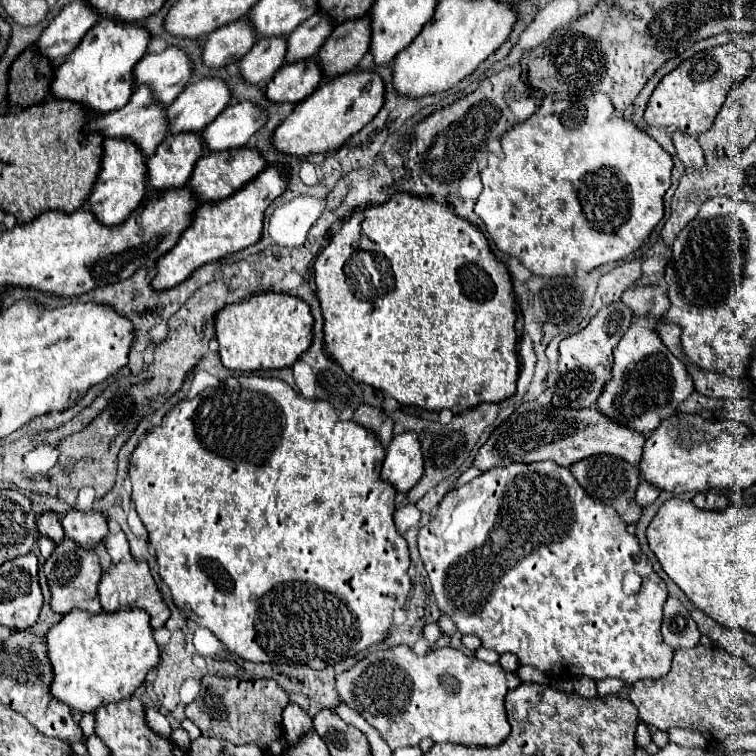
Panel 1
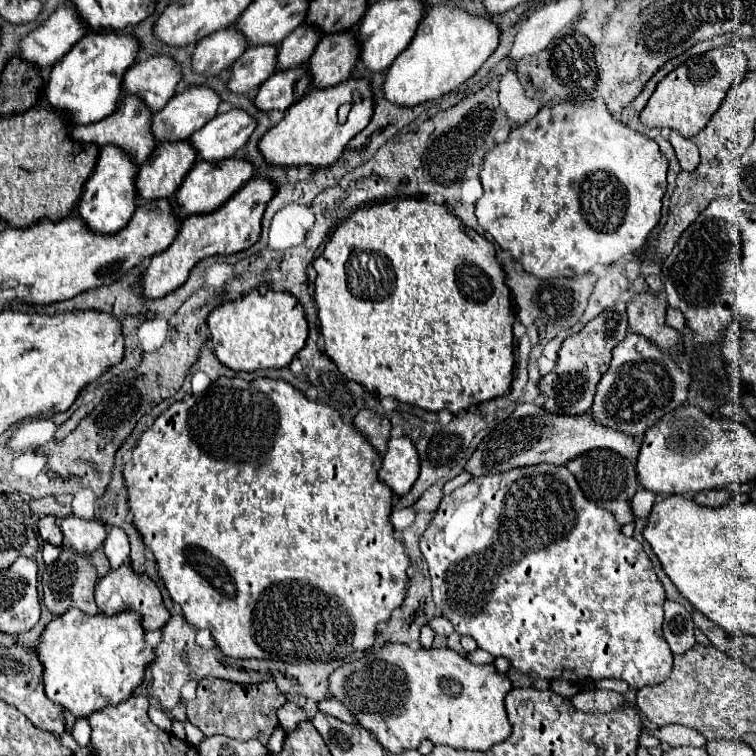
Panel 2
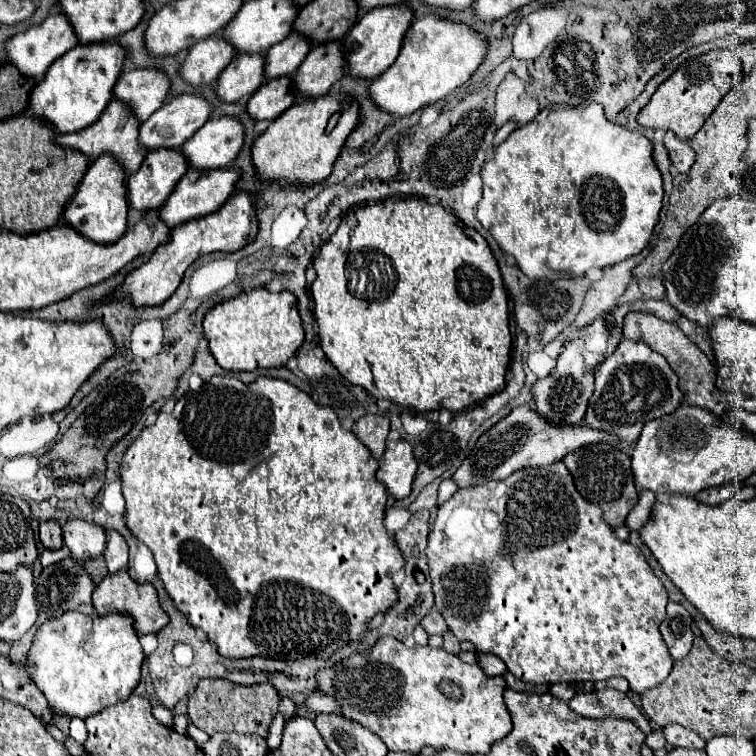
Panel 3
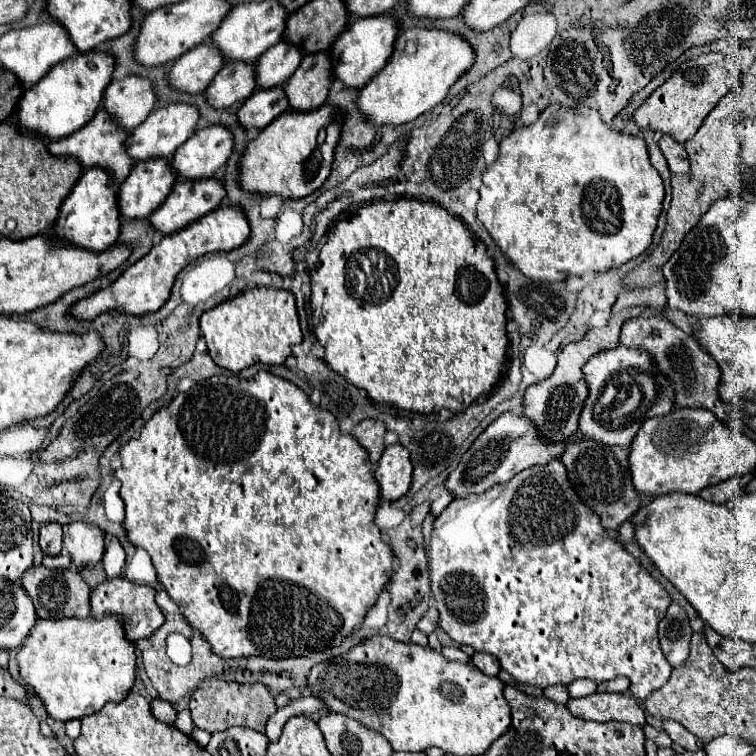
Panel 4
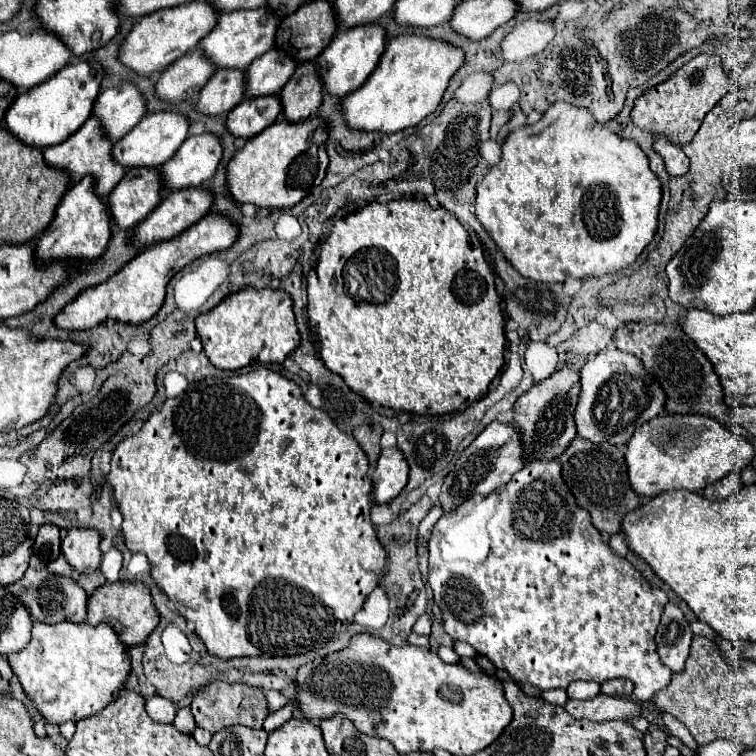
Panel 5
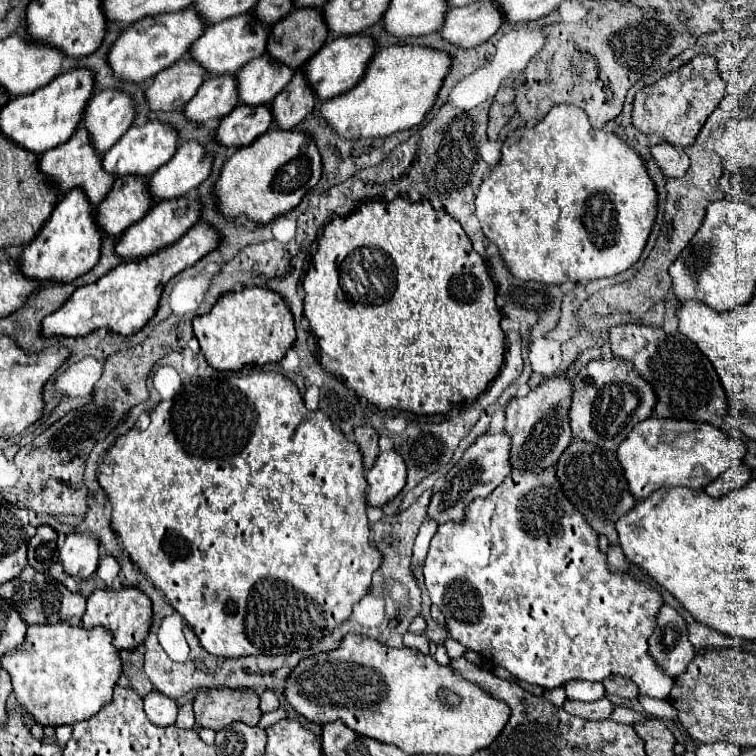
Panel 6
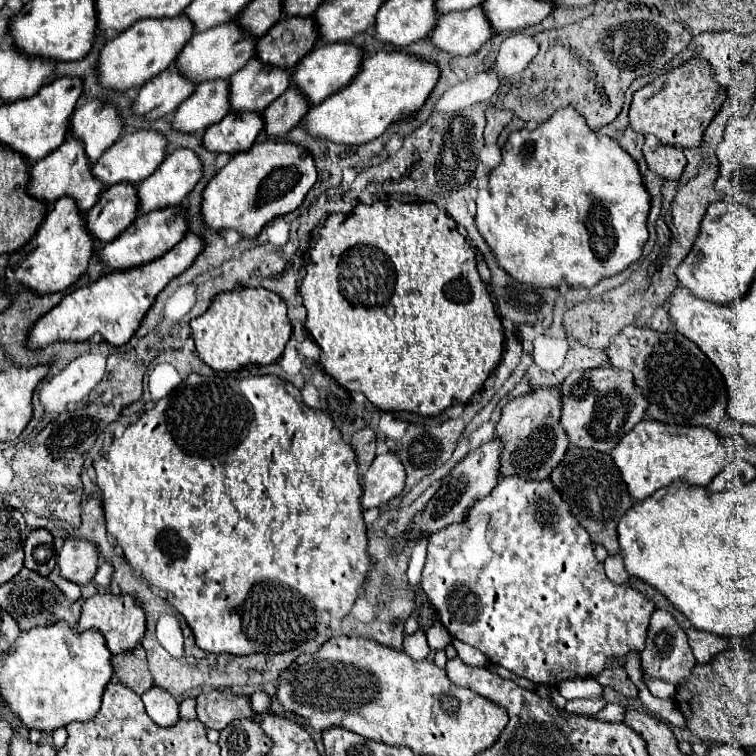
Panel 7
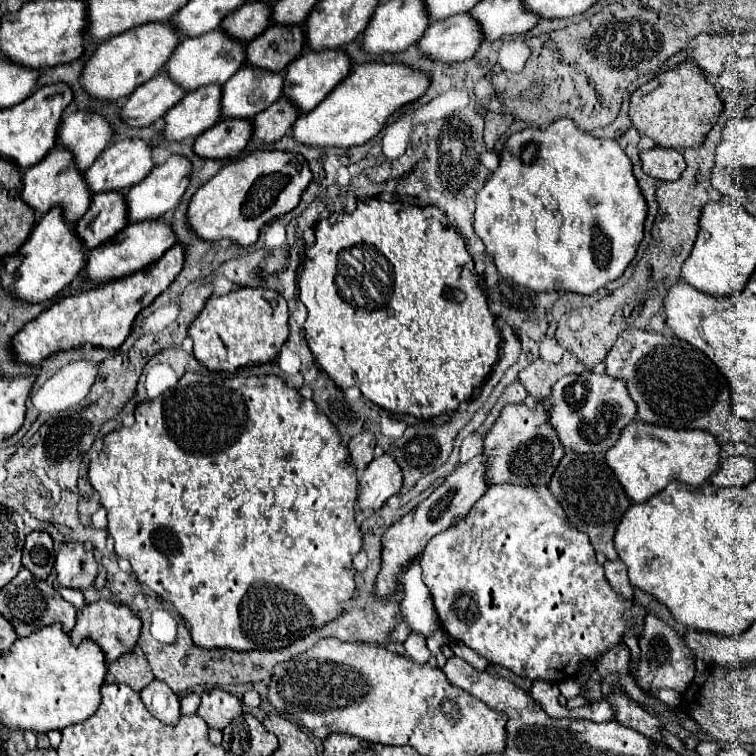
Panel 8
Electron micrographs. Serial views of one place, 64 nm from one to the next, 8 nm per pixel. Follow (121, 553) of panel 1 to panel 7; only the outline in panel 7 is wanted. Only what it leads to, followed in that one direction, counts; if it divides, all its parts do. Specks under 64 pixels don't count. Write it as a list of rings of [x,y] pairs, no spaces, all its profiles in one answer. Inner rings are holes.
[[[102,562],[100,568],[98,568],[98,572],[96,572],[96,576],[94,576],[94,582],[98,586],[106,588],[106,586],[110,586],[110,574],[112,574],[112,566],[106,564],[106,562]]]

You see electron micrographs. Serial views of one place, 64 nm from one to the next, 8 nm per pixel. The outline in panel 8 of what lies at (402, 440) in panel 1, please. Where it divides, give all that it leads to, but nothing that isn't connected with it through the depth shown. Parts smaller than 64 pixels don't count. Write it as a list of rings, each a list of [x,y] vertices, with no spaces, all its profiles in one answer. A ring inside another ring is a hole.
[[[388,454],[374,458],[360,476],[358,508],[378,510],[390,496],[398,494],[400,488],[402,488],[402,470],[394,462],[394,458]]]

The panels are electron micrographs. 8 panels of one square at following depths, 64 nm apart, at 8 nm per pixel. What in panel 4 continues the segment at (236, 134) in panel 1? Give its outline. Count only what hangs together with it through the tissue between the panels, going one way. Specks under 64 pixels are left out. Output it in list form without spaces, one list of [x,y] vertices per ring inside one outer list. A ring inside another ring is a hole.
[[[208,126],[194,132],[170,160],[176,180],[204,180],[228,160],[232,134],[224,126]]]

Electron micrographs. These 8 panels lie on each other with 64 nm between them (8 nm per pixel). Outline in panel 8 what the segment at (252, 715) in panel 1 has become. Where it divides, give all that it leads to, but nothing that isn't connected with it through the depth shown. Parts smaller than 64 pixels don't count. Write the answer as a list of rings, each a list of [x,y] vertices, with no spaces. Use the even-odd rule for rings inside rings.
[[[212,688],[202,694],[198,716],[210,728],[224,730],[232,722],[232,718],[236,718],[238,714],[242,714],[242,702],[236,696],[220,688]]]

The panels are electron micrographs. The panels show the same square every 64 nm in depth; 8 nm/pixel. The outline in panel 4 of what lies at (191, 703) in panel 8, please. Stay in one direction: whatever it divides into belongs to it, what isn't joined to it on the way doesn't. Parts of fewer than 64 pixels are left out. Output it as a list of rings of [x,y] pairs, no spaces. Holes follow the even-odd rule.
[[[180,710],[178,712],[178,718],[176,718],[174,722],[174,726],[180,730],[180,732],[184,732],[184,734],[192,734],[192,730],[194,730],[194,722],[192,722],[192,718],[190,718],[190,710]]]

